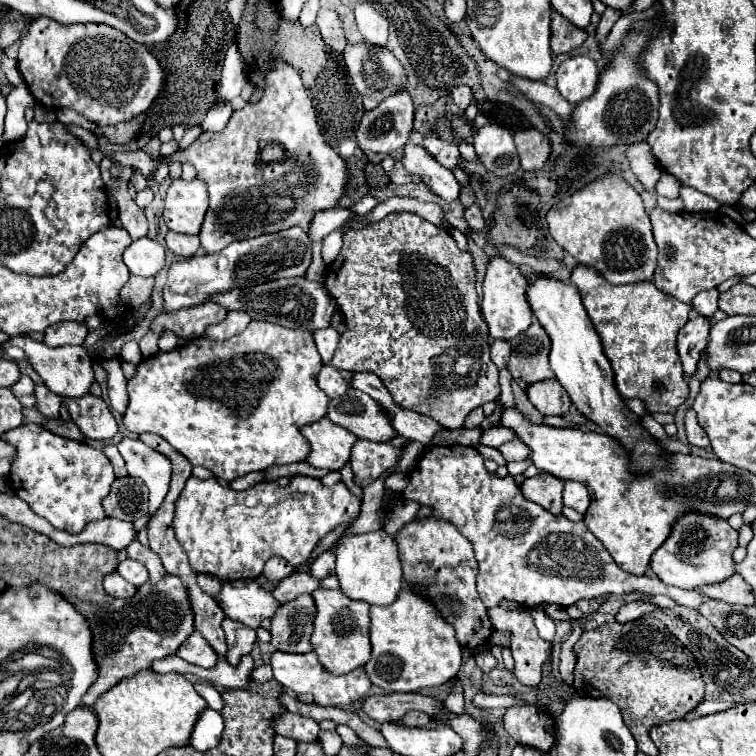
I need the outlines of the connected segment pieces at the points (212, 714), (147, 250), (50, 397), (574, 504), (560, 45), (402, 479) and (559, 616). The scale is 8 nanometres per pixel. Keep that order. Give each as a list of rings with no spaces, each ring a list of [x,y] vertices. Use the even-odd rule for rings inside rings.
[[[204,708],[204,712],[200,712],[200,720],[196,720],[196,728],[192,730],[190,746],[202,752],[210,750],[218,744],[222,730],[224,730],[224,720],[220,718],[220,714],[212,708]]]
[[[138,238],[124,250],[124,264],[130,274],[156,276],[164,268],[164,246],[150,238]]]
[[[36,386],[34,396],[36,396],[36,408],[46,418],[58,418],[58,410],[60,410],[60,396],[58,394],[50,392],[46,386]]]
[[[566,480],[564,482],[564,504],[584,514],[590,506],[590,492],[584,488],[584,484]]]
[[[552,10],[552,22],[550,22],[550,46],[554,54],[566,54],[574,48],[578,48],[586,40],[586,32],[582,28],[576,28],[564,16],[560,16],[556,10]]]
[[[402,472],[386,478],[386,490],[390,490],[390,492],[402,492],[406,488],[406,484],[408,484],[408,474],[402,474]]]
[[[543,604],[543,607],[546,613],[553,619],[568,622],[572,620],[565,608],[556,606],[555,604]]]

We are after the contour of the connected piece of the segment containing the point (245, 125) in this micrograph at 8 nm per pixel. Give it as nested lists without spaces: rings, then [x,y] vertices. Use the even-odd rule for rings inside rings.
[[[274,62],[274,70],[266,74],[264,96],[256,104],[246,104],[242,110],[236,110],[230,116],[230,120],[222,132],[218,132],[218,134],[202,132],[200,138],[188,150],[176,152],[172,156],[164,156],[160,160],[150,158],[144,150],[116,152],[112,158],[122,166],[138,168],[144,176],[152,176],[162,162],[164,164],[190,162],[196,168],[196,176],[200,180],[204,180],[210,190],[210,208],[206,212],[206,218],[204,218],[204,224],[200,230],[200,242],[208,254],[220,252],[230,242],[286,230],[292,226],[300,226],[308,232],[310,222],[316,212],[334,210],[340,206],[340,198],[344,196],[346,184],[348,184],[346,162],[324,140],[324,136],[318,128],[318,122],[316,122],[316,110],[302,84],[300,74],[292,66],[282,64],[282,62]],[[270,142],[278,144],[284,150],[284,154],[286,154],[284,162],[268,162],[268,164],[260,162],[260,150],[264,144],[270,144]]]

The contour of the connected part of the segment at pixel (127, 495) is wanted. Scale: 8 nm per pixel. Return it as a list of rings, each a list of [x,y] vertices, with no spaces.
[[[134,476],[116,478],[110,494],[104,498],[106,516],[118,520],[138,520],[148,512],[148,488]]]

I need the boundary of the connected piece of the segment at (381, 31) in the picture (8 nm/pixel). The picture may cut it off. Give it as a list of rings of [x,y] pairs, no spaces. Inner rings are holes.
[[[368,2],[358,4],[354,14],[356,14],[356,24],[358,24],[358,30],[364,38],[364,42],[368,42],[372,46],[386,46],[388,22]]]

